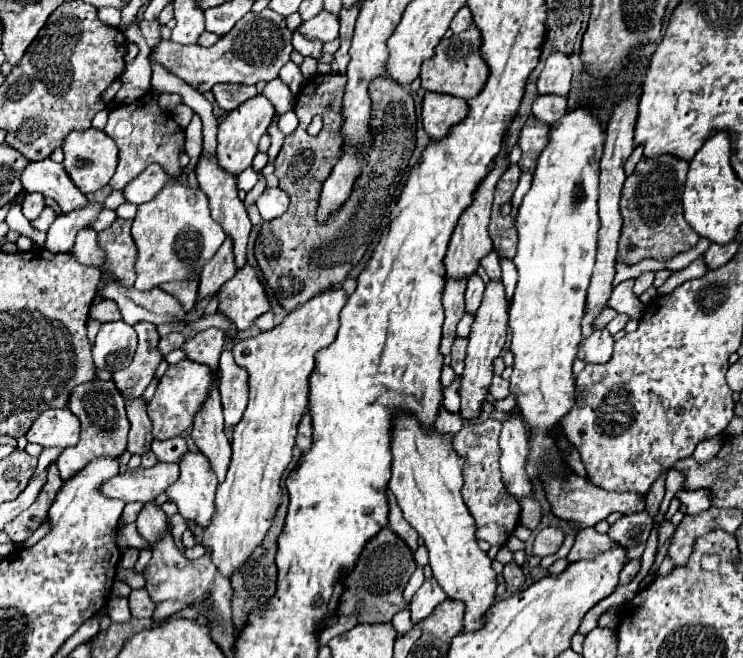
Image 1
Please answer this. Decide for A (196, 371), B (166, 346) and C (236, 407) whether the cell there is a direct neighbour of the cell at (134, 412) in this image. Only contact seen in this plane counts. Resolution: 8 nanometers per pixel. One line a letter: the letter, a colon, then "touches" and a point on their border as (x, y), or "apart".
A: touches (150, 421)
B: apart
C: apart

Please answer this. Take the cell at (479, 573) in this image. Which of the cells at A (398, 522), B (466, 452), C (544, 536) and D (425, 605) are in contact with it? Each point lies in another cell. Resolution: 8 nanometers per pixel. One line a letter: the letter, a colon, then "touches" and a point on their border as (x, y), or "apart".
A: touches (402, 513)
B: touches (462, 486)
C: apart
D: touches (440, 587)

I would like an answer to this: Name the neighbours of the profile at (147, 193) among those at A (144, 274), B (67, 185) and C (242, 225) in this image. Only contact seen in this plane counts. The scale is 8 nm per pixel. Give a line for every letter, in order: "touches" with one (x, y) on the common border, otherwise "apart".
A: touches (158, 192)
B: apart
C: apart

